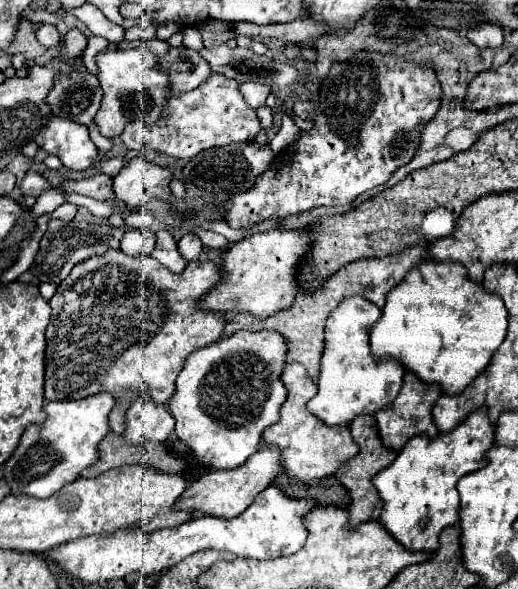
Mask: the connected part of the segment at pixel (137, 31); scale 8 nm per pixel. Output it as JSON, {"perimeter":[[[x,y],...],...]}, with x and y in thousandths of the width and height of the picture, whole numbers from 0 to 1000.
{"perimeter":[[[280,41],[280,44],[257,44],[241,54],[241,68],[257,71],[257,68],[288,68],[299,65],[299,44],[295,41]]]}

